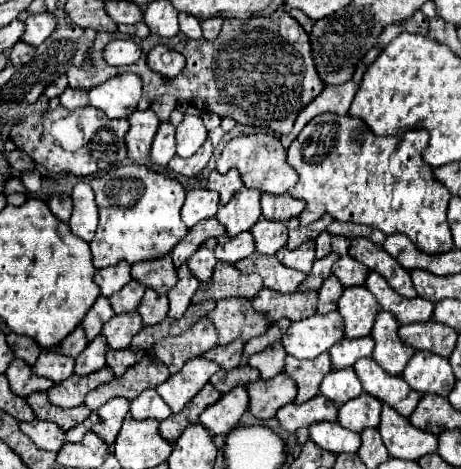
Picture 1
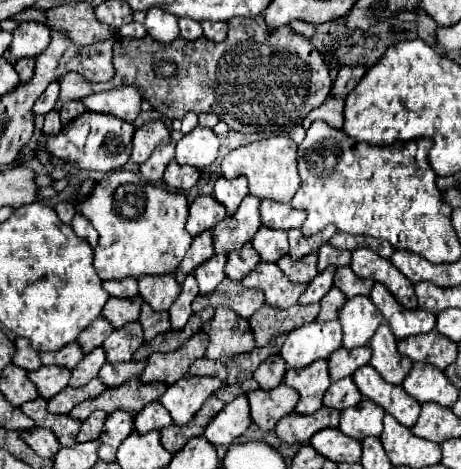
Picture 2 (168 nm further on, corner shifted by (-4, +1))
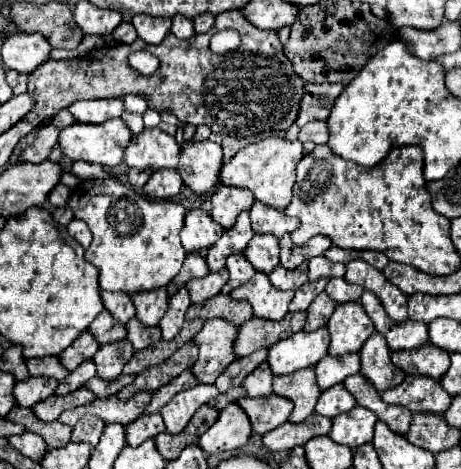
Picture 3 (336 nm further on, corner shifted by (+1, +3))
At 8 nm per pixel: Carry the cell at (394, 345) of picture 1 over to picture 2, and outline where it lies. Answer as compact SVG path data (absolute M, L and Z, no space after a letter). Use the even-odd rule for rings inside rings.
M384 322L376 334L372 336L370 348L372 348L372 358L370 358L370 366L388 382L388 384L402 384L402 380L408 376L412 362L408 358L404 358L398 350L396 350L396 338L392 334L392 330L388 330L388 324Z

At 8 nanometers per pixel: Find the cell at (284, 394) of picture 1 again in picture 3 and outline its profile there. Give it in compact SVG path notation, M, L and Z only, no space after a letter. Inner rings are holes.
M271 394L271 396L259 396L259 398L239 398L237 404L247 412L253 432L257 434L265 434L273 428L277 428L279 424L287 422L289 414L291 414L291 400Z

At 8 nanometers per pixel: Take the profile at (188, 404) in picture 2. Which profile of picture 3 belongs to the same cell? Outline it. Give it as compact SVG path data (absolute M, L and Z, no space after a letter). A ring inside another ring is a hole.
M199 384L195 388L183 390L177 396L173 396L163 408L161 408L161 416L165 420L167 432L171 434L179 434L187 422L191 420L191 416L195 414L195 410L203 404L207 404L211 398L215 398L219 394L219 390L211 384Z

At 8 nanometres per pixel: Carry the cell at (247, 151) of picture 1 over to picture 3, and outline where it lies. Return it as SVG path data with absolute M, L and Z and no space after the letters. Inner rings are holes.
M265 138L261 142L241 148L229 162L221 168L221 182L227 186L249 188L255 200L261 200L267 206L283 210L293 196L295 184L295 166L303 156L303 146L299 140L291 142L285 138Z

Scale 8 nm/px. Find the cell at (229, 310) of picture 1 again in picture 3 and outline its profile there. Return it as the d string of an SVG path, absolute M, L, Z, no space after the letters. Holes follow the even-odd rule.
M223 318L205 320L201 332L193 338L199 346L199 358L191 370L199 382L213 384L219 372L223 372L223 368L227 368L227 364L237 358L233 352L235 338L237 328L231 322Z

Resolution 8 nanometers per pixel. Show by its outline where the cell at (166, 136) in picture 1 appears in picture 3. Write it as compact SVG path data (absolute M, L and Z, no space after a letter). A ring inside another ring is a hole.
M129 170L129 182L133 184L133 188L143 188L147 184L147 180L151 178L151 170Z

